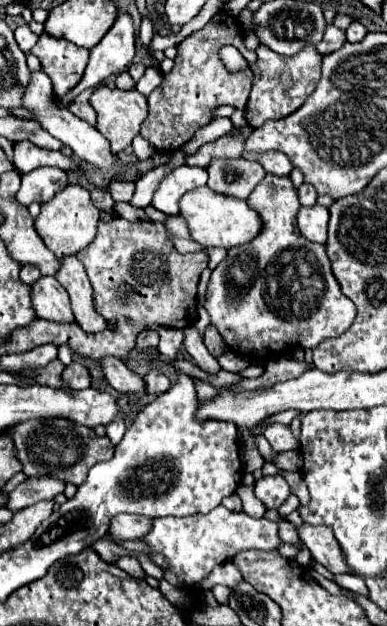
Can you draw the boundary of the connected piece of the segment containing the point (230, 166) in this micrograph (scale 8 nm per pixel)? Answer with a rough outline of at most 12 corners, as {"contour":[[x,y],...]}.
{"contour":[[211,159],[207,187],[247,199],[265,177],[259,163]]}

